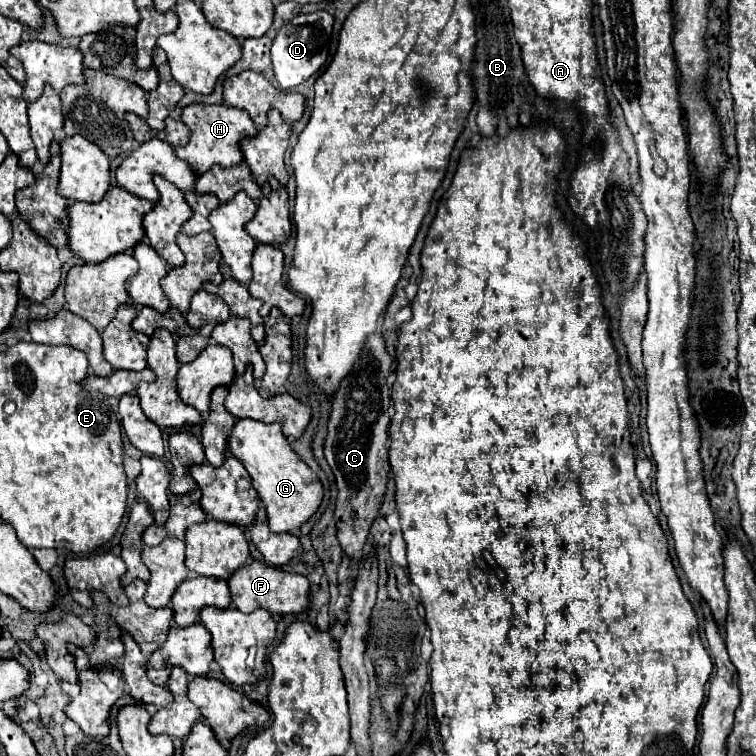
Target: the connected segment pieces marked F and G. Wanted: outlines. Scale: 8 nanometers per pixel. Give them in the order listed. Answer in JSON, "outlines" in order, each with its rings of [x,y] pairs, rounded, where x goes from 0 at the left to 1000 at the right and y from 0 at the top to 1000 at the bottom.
{"outlines":[[[[333,742],[317,753],[312,753],[304,766],[302,766],[302,776],[304,776],[304,787],[307,787],[307,798],[312,800],[312,806],[317,806],[320,811],[333,811],[336,806],[352,806],[357,811],[397,811],[407,803],[407,766],[392,758],[378,758],[370,753],[362,753],[354,745],[347,742]]],[[[315,554],[304,573],[302,594],[323,612],[325,623],[331,626],[333,642],[352,671],[360,705],[389,702],[418,679],[429,657],[426,639],[421,628],[386,597],[384,586],[373,575],[370,562],[347,560],[339,554]]]]}

